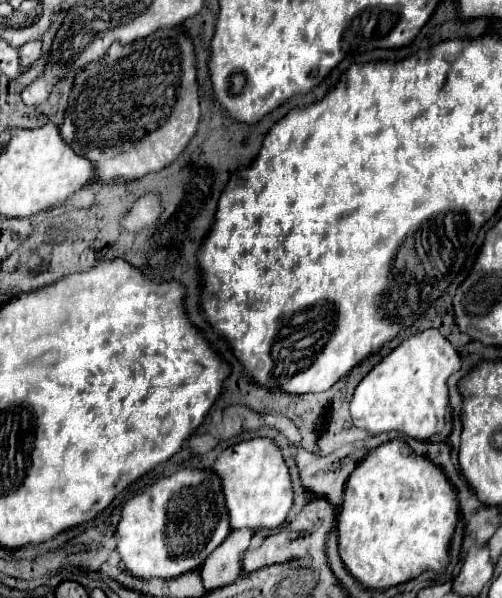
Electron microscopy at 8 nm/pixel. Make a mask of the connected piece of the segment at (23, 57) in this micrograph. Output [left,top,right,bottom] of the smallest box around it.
[18,41,42,71]

